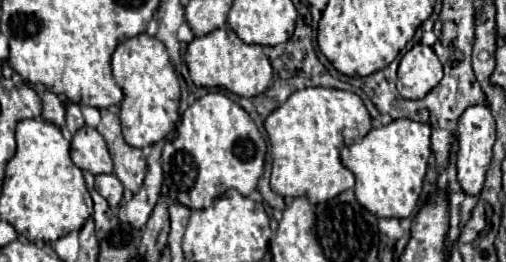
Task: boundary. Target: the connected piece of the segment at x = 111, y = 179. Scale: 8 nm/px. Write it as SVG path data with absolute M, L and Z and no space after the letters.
M98 174L96 176L96 190L100 196L104 196L108 200L110 208L118 208L122 194L124 194L124 186L114 174Z

